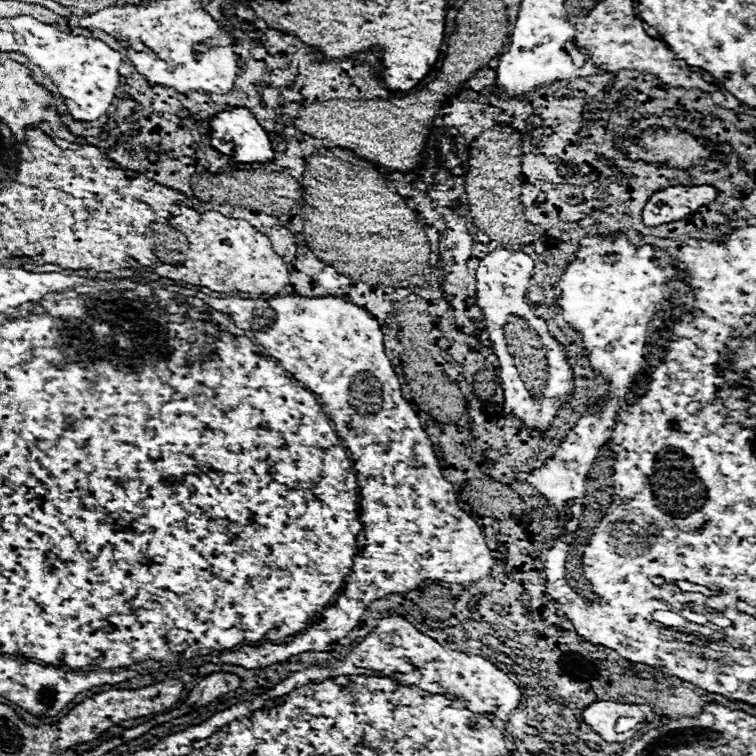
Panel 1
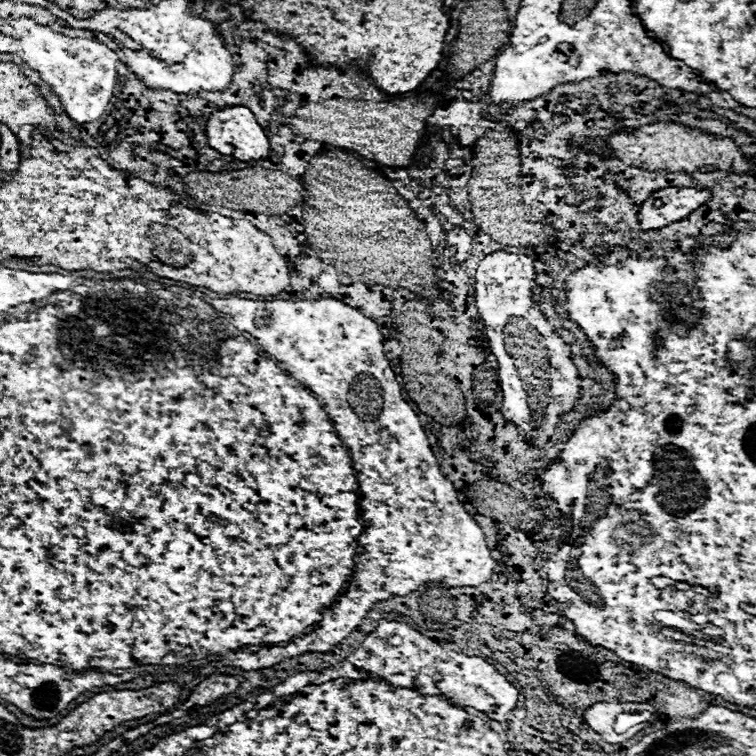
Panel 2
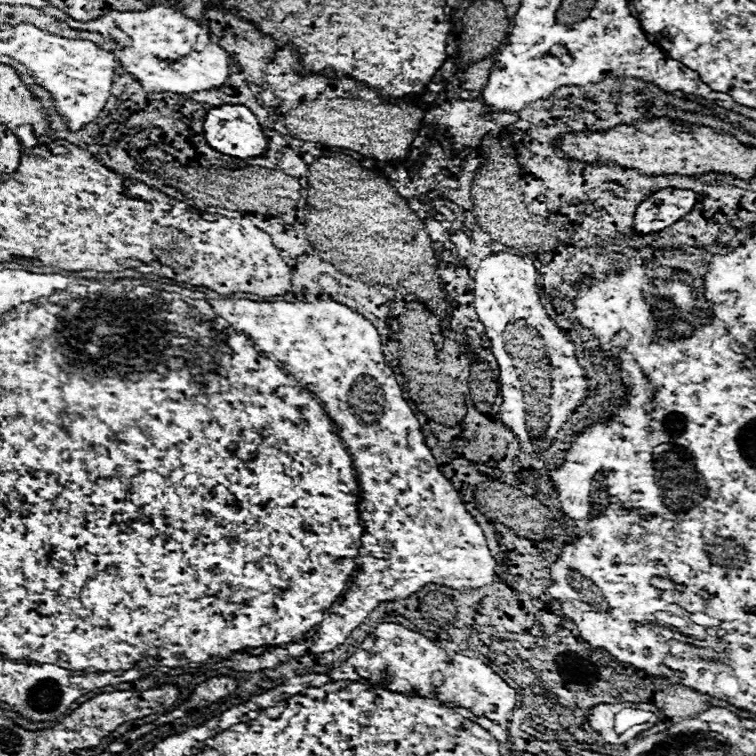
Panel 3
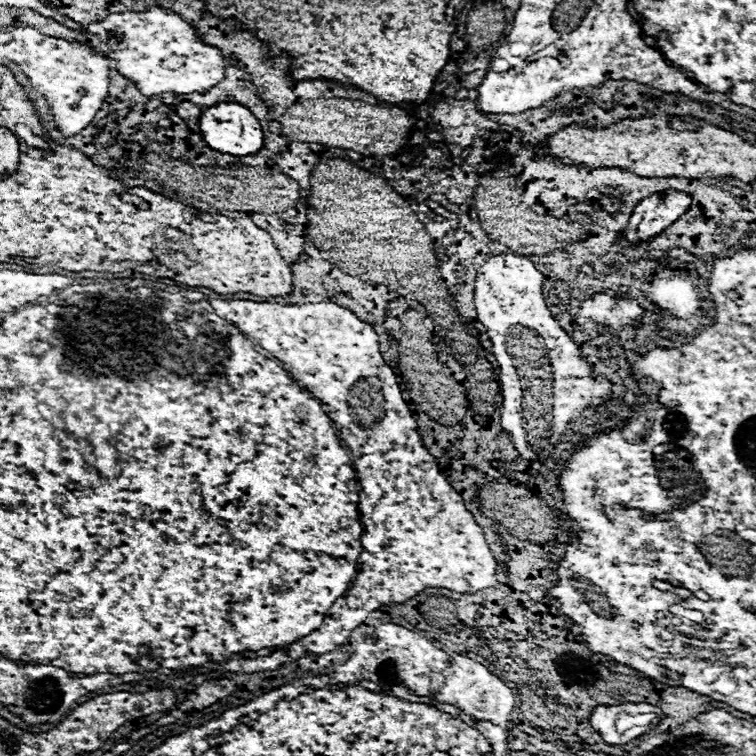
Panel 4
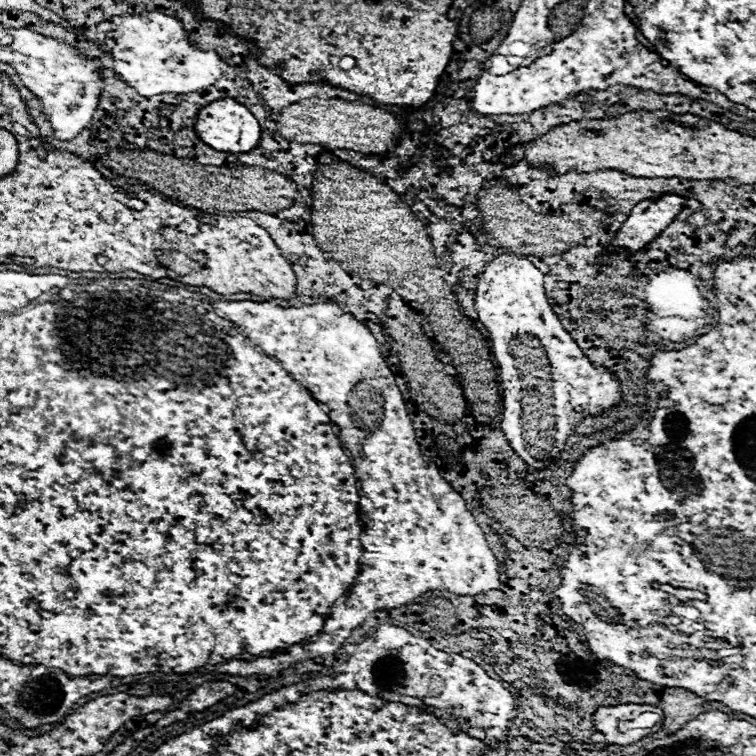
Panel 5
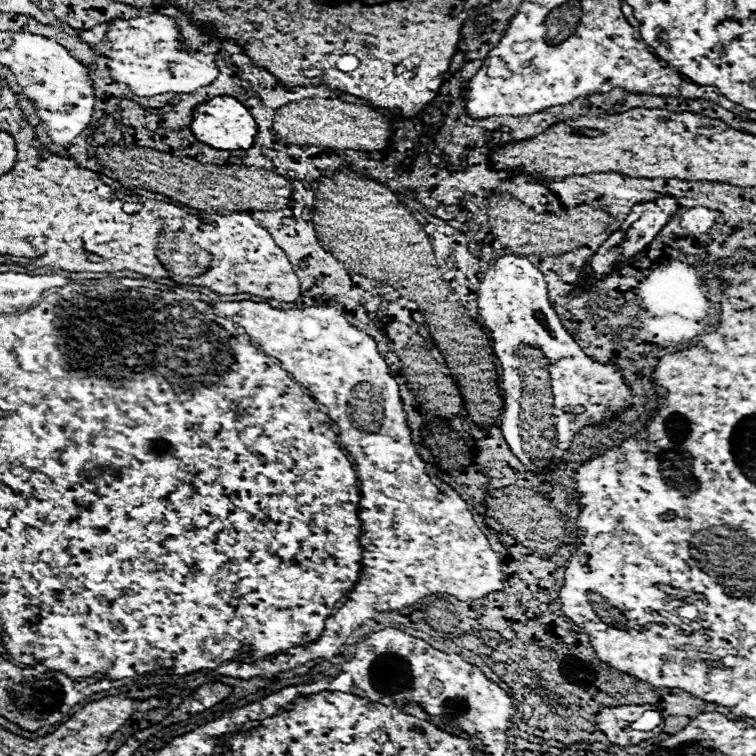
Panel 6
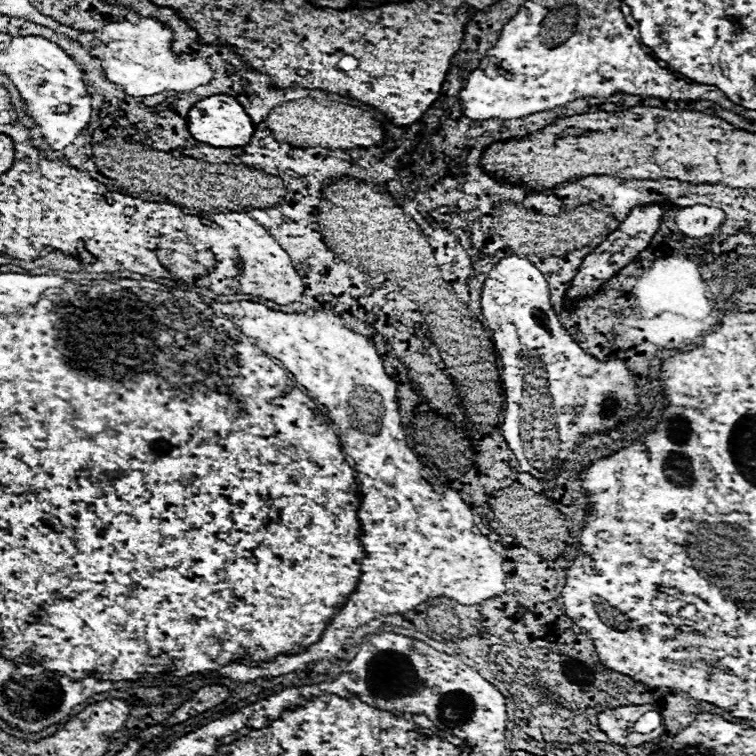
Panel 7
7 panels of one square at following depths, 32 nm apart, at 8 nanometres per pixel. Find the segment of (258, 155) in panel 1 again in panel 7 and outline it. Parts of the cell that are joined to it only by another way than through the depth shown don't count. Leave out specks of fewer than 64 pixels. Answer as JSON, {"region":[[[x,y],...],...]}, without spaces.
{"region":[[[216,94],[216,96],[210,96],[210,98],[196,102],[188,110],[188,126],[190,126],[190,134],[196,140],[206,142],[210,146],[218,146],[218,148],[244,146],[244,144],[248,144],[248,140],[254,132],[252,120],[244,112],[244,108],[232,96],[226,96],[226,94]]]}

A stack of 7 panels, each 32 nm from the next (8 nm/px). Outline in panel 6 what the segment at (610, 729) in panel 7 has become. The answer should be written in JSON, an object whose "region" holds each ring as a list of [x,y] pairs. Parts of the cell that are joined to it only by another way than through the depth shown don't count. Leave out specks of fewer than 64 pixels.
{"region":[[[616,706],[616,708],[604,708],[596,714],[598,728],[608,736],[612,744],[618,746],[634,746],[642,740],[648,740],[656,736],[654,732],[638,732],[638,730],[626,730],[630,722],[634,722],[638,716],[644,714],[644,710],[656,710],[656,708],[644,708],[644,706]]]}

